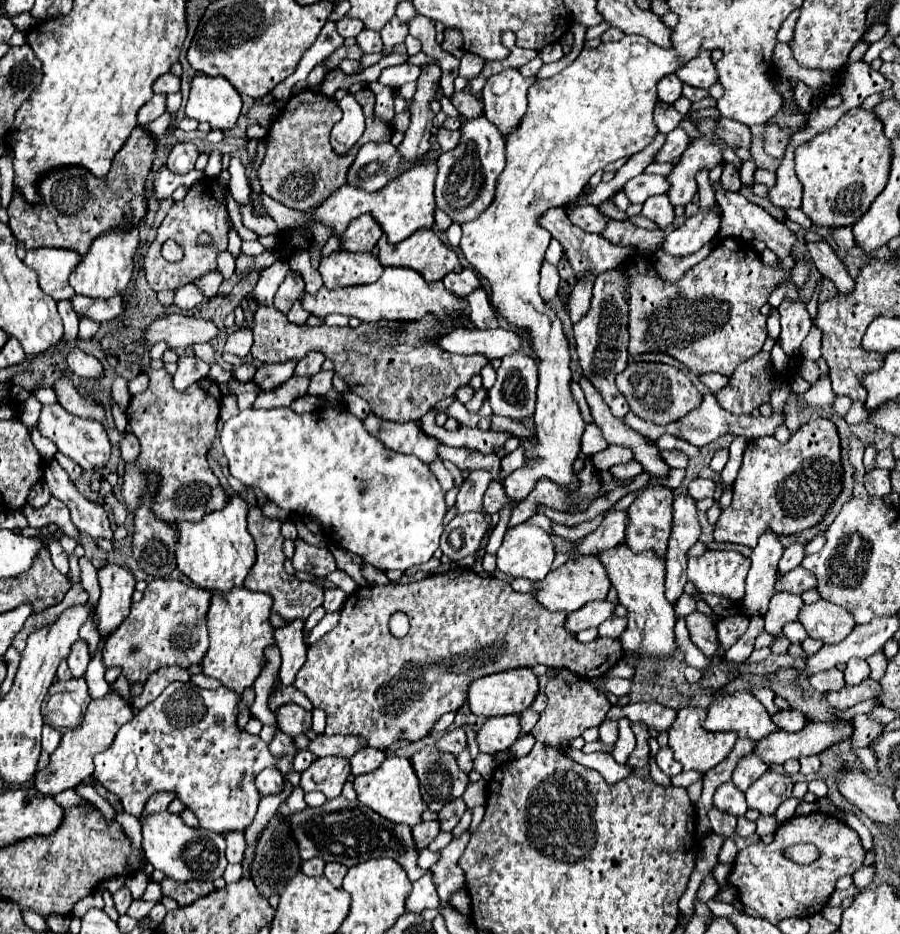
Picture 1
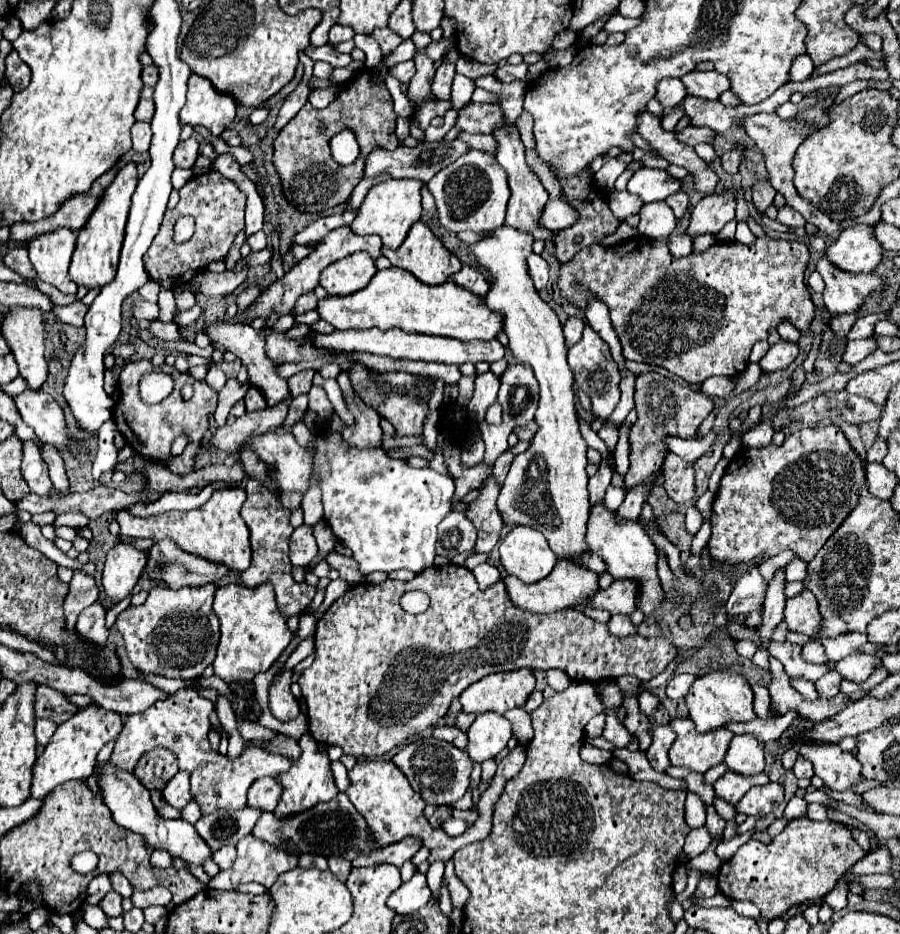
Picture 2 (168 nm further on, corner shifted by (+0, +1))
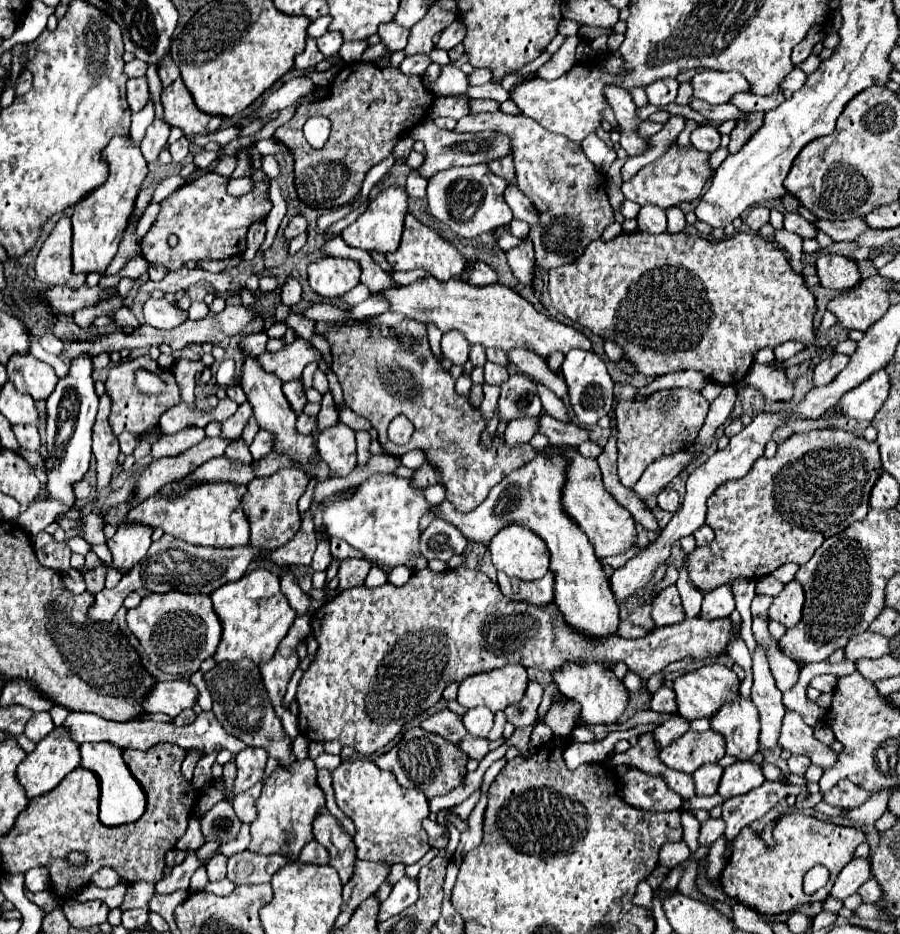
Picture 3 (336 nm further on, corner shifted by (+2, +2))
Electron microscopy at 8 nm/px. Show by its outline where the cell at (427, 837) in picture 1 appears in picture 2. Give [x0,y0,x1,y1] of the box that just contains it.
[353,838,421,868]

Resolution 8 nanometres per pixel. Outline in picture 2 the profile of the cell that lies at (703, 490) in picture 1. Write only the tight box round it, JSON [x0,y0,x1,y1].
[663,452,695,504]

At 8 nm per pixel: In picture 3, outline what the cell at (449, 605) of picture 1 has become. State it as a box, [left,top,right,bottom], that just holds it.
[297,567,731,755]

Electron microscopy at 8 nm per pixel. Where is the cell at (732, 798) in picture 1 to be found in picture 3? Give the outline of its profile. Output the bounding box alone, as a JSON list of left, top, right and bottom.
[719,761,765,801]

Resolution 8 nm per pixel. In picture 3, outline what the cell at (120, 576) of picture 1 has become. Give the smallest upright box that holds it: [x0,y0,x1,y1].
[107,523,151,573]

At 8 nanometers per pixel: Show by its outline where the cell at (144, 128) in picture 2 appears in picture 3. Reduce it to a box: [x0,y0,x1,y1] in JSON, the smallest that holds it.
[131,103,155,147]

